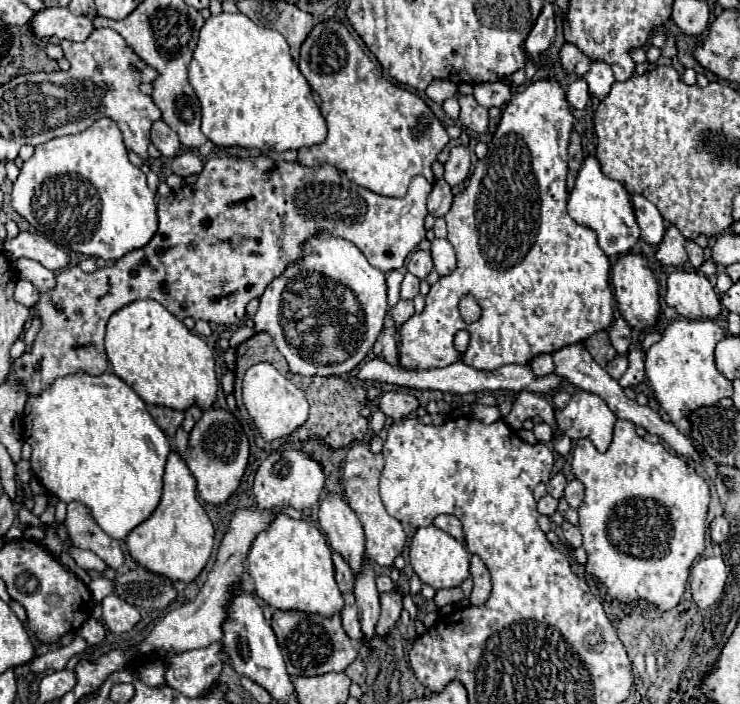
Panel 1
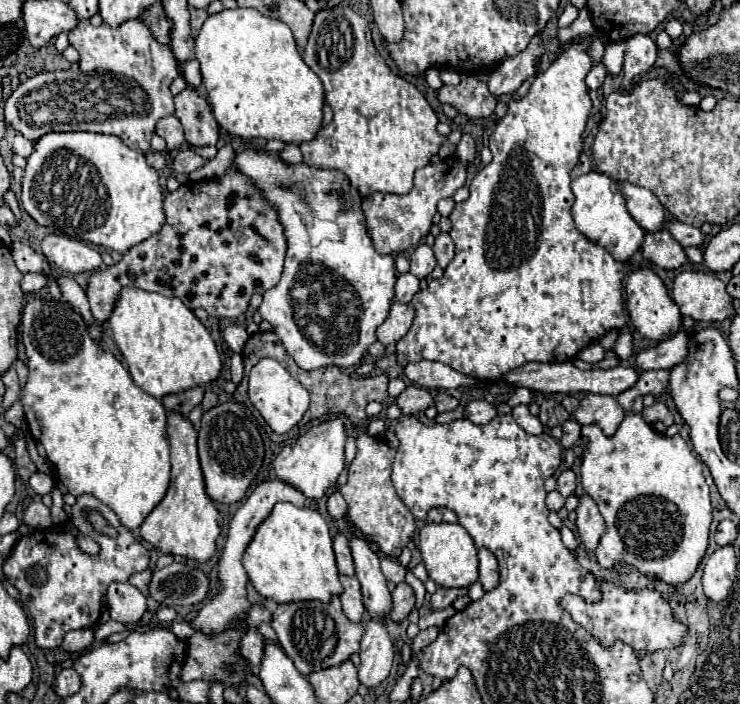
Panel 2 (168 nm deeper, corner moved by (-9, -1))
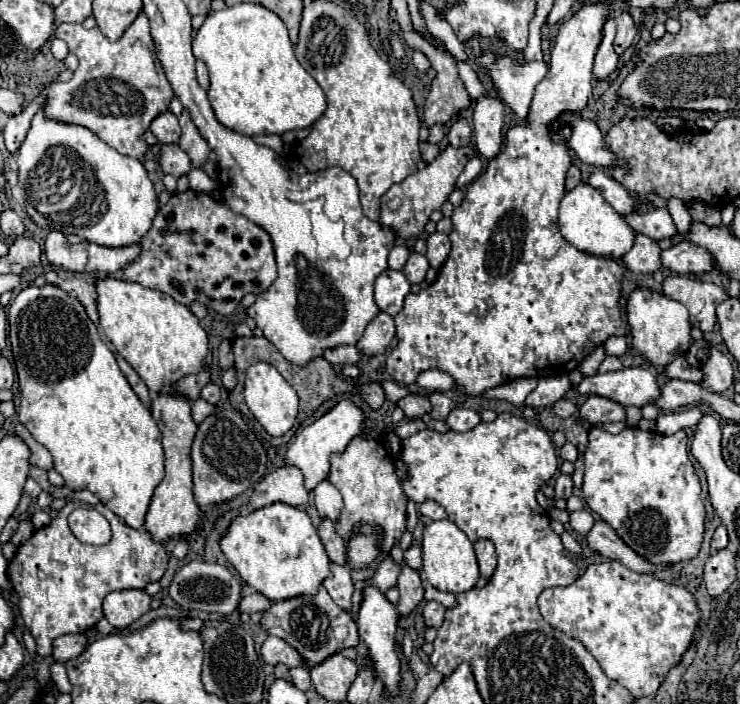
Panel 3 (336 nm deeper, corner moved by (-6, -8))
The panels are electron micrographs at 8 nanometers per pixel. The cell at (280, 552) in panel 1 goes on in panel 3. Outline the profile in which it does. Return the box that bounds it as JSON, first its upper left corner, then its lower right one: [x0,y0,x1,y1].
[220,502,330,602]

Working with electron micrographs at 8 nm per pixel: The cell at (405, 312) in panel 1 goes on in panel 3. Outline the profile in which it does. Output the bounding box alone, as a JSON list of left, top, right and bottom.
[356,312,396,356]

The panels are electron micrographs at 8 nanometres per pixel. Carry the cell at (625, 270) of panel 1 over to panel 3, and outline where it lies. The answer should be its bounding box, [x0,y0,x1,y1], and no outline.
[626,288,692,366]

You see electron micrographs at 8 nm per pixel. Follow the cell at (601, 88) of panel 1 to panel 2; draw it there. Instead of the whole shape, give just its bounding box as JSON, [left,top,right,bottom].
[603,41,625,75]

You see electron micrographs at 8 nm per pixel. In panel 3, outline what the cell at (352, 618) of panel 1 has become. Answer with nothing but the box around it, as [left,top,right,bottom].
[324,564,354,610]

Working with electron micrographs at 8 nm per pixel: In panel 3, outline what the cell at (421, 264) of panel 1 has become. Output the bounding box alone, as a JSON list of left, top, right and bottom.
[402,252,430,284]

